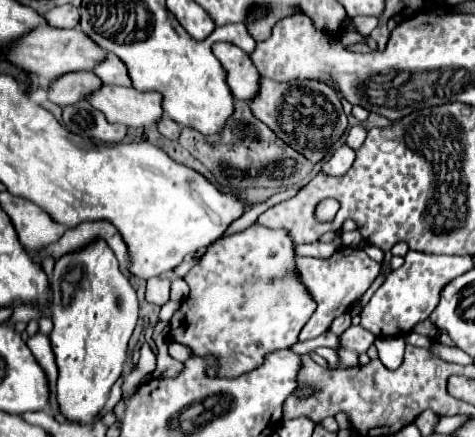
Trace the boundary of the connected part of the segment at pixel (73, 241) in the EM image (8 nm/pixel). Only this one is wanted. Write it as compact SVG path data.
M89 221L89 223L81 223L81 225L73 227L73 229L67 229L63 233L63 237L59 239L59 243L53 243L51 247L47 247L47 253L53 253L53 257L57 259L69 251L75 251L75 249L87 245L95 237L103 237L107 241L107 245L117 255L125 277L133 279L131 275L127 275L127 243L123 243L123 237L119 237L113 223L107 223L107 221Z

